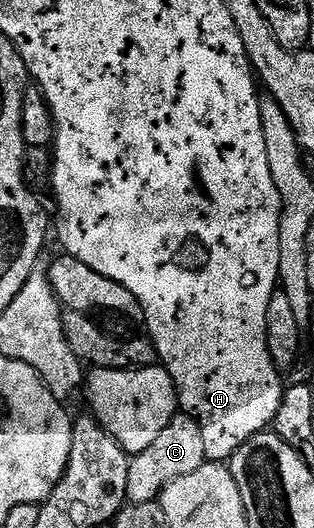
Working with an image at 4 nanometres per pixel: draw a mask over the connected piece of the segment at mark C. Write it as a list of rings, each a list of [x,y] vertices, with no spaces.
[[[177,413],[165,425],[165,429],[145,449],[145,453],[130,456],[129,485],[127,486],[127,503],[153,503],[159,495],[177,477],[185,477],[193,473],[193,469],[201,469],[203,463],[208,462],[205,457],[205,440],[201,438],[201,425],[194,414]]]

